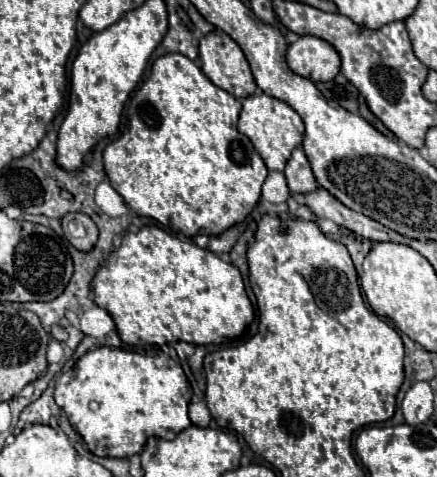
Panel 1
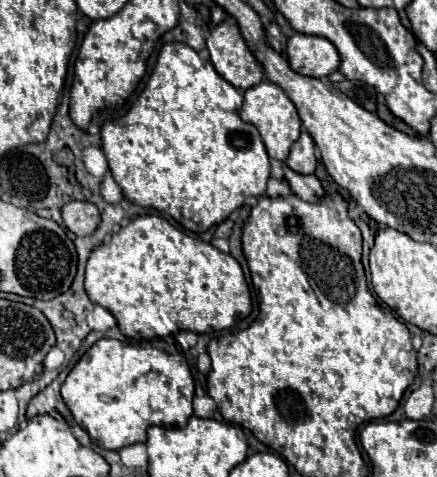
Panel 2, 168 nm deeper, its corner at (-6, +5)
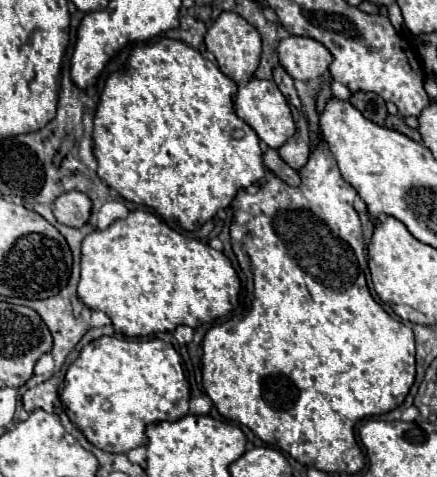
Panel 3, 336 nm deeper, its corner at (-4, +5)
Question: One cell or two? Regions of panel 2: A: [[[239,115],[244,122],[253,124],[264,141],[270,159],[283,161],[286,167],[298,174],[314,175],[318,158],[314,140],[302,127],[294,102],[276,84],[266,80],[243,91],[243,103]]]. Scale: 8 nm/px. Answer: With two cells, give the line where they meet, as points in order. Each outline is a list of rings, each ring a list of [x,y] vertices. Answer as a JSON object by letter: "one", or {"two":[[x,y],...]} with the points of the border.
{"A":{"two":[[302,128],[298,137],[289,147],[289,153],[284,161]]}}

